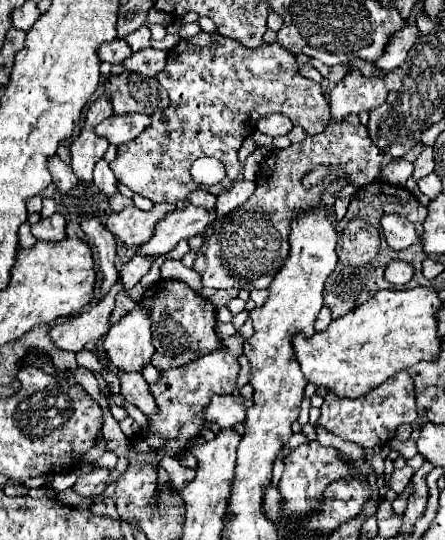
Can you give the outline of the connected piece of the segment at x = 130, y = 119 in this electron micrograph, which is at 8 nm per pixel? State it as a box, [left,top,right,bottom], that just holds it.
[96,114,150,146]

